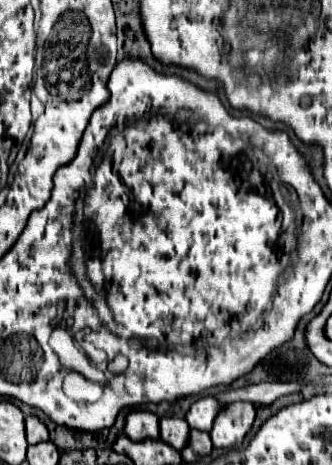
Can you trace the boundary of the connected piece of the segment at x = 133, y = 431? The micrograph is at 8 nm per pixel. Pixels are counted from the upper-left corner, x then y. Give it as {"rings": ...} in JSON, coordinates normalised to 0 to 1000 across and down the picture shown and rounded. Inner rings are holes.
{"rings":[[[395,884],[377,897],[377,935],[401,948],[473,944],[479,940],[479,897],[455,884]]]}

